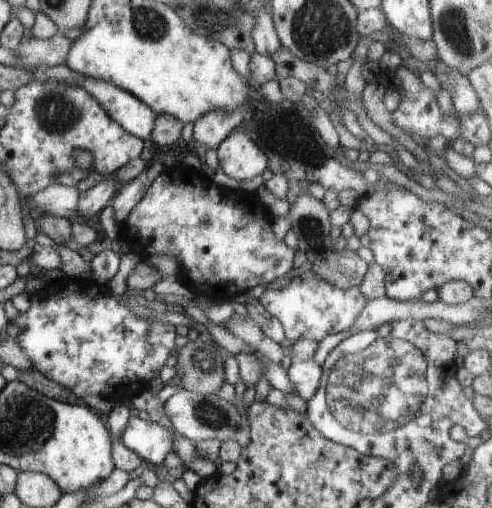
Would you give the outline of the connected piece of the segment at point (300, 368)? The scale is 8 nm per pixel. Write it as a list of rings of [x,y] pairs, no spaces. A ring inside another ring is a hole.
[[[313,359],[302,362],[292,362],[287,375],[295,387],[295,395],[301,397],[304,401],[309,401],[321,383],[322,369]]]

